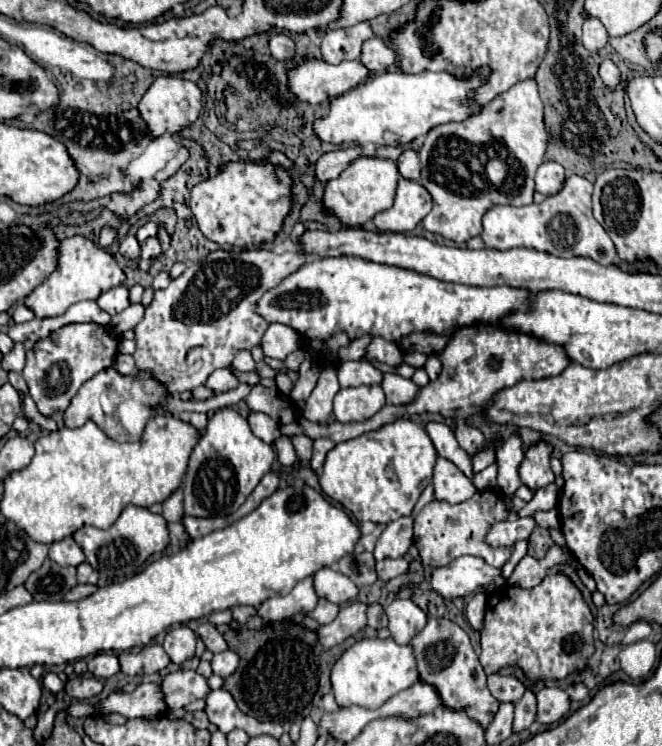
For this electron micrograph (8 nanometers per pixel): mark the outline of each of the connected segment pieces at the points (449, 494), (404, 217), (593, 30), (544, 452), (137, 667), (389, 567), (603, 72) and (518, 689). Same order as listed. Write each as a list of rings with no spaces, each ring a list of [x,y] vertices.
[[[438,459],[434,469],[434,497],[448,503],[462,503],[470,499],[478,489],[474,483],[448,459]]]
[[[398,181],[398,191],[394,197],[394,205],[386,211],[380,211],[374,217],[374,225],[378,231],[394,231],[394,233],[410,233],[432,209],[432,199],[428,191],[414,181]]]
[[[588,17],[588,19],[584,21],[582,45],[584,45],[590,53],[596,53],[596,51],[600,51],[606,43],[608,43],[608,33],[606,33],[604,25],[602,25],[598,19]]]
[[[538,443],[528,449],[524,461],[520,465],[520,479],[530,491],[538,491],[554,481],[554,473],[550,469],[550,447],[546,443]]]
[[[148,645],[140,653],[120,653],[120,667],[130,677],[152,675],[170,665],[170,657],[162,649],[162,645]]]
[[[404,557],[384,559],[384,561],[376,563],[376,569],[378,569],[378,577],[380,577],[382,581],[390,581],[390,579],[394,579],[394,577],[400,577],[400,575],[408,573],[410,561],[404,559]]]
[[[604,59],[600,65],[600,77],[608,87],[614,87],[614,75],[620,75],[618,67],[610,59]]]
[[[490,675],[488,689],[498,703],[518,703],[526,691],[526,687],[518,679],[506,675]]]

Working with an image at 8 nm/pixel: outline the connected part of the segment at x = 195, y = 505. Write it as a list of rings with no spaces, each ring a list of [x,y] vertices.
[[[220,409],[216,411],[214,417],[208,419],[206,431],[198,445],[194,447],[188,463],[188,471],[182,483],[184,491],[184,513],[194,515],[194,517],[216,517],[216,515],[230,515],[234,513],[256,489],[256,485],[262,481],[262,477],[272,469],[272,463],[276,459],[276,453],[272,445],[260,441],[252,431],[248,421],[238,415],[234,409]]]

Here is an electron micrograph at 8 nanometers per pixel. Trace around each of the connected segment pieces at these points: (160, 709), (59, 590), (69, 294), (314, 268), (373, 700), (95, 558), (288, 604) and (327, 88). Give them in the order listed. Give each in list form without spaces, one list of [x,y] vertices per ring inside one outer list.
[[[140,683],[132,693],[112,691],[108,697],[100,699],[94,709],[98,715],[120,713],[128,719],[136,719],[136,717],[158,717],[160,713],[164,713],[166,705],[164,701],[160,701],[158,683]]]
[[[46,559],[24,585],[32,593],[34,601],[62,601],[64,593],[76,583],[76,567],[62,567],[52,559]]]
[[[70,237],[60,243],[60,257],[56,269],[42,281],[30,295],[26,295],[24,305],[40,319],[44,317],[58,317],[68,311],[70,305],[86,299],[96,299],[100,293],[122,285],[126,275],[118,267],[116,259],[106,253],[104,249],[96,247],[92,241],[84,237]]]
[[[326,257],[306,261],[298,271],[288,275],[282,283],[268,289],[256,307],[256,313],[262,315],[268,323],[284,323],[296,329],[308,339],[328,339],[336,331],[346,331],[350,339],[358,339],[366,333],[384,337],[388,341],[398,341],[400,337],[412,331],[434,331],[448,333],[454,323],[458,327],[472,325],[476,321],[494,323],[498,317],[504,317],[512,311],[528,311],[528,291],[512,287],[470,287],[458,283],[446,283],[408,269],[396,269],[390,265],[376,265],[362,261],[358,257]]]
[[[362,639],[348,647],[332,667],[332,689],[336,703],[360,705],[366,709],[382,707],[396,693],[412,687],[418,681],[412,647],[398,645],[394,639]]]
[[[128,505],[112,527],[108,529],[80,527],[74,533],[74,541],[84,549],[86,561],[100,575],[104,575],[108,581],[124,581],[126,577],[132,577],[150,555],[166,549],[168,529],[162,515],[154,515],[144,507]]]
[[[306,577],[306,579],[298,581],[296,587],[288,595],[284,595],[284,597],[272,597],[272,599],[264,601],[258,607],[256,615],[264,623],[284,621],[284,619],[292,619],[298,613],[310,613],[310,611],[314,611],[316,603],[318,603],[318,597],[316,597],[314,587],[312,587],[312,577]]]
[[[310,59],[290,69],[288,87],[302,101],[316,105],[358,87],[368,77],[370,71],[362,65],[362,61],[342,61],[340,65],[330,65],[326,61]]]

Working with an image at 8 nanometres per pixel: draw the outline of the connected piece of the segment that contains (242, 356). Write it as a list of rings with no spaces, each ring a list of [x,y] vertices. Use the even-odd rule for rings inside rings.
[[[238,351],[236,357],[234,357],[234,361],[232,361],[232,365],[234,365],[238,371],[252,371],[252,369],[256,367],[250,351]]]

